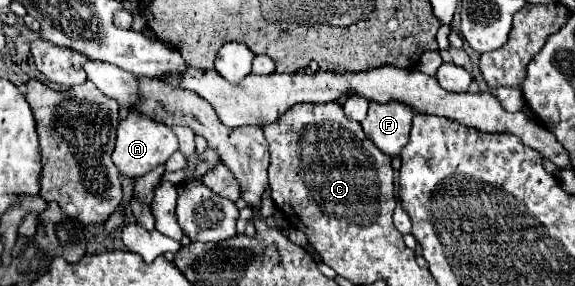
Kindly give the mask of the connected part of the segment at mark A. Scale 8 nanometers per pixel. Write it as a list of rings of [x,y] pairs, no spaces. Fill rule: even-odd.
[[[129,112],[125,118],[119,120],[113,162],[121,170],[121,174],[125,174],[129,178],[145,176],[155,166],[165,164],[175,150],[177,150],[177,138],[175,138],[173,130],[167,128],[165,124],[153,122],[151,118],[147,118],[145,114],[139,114],[139,112]]]

